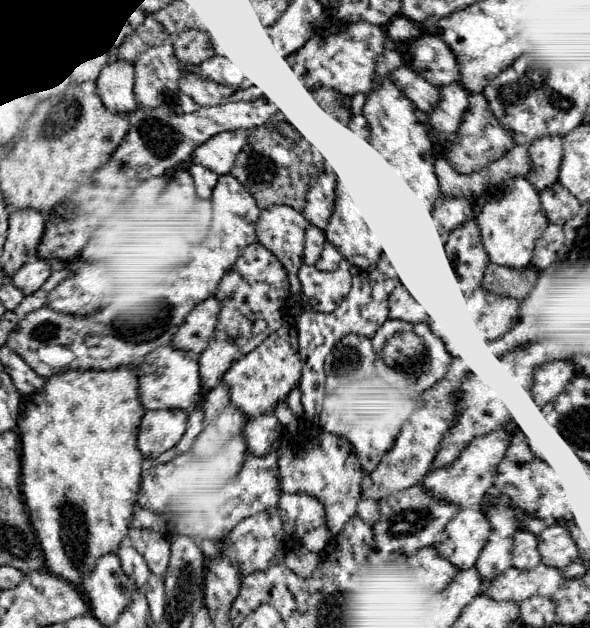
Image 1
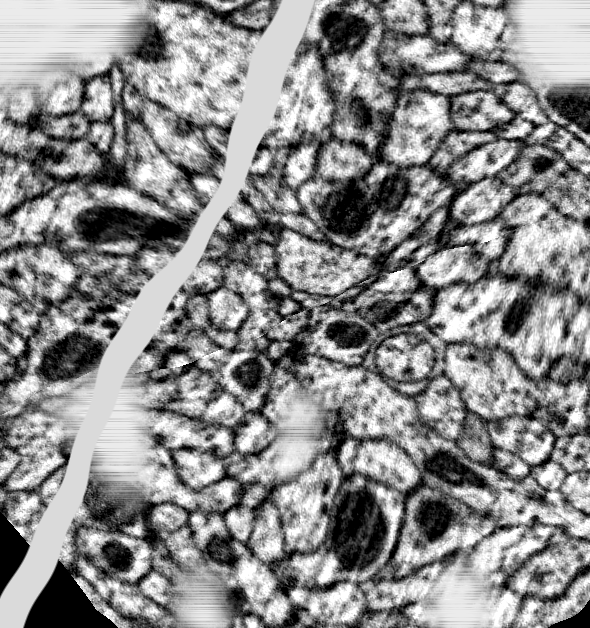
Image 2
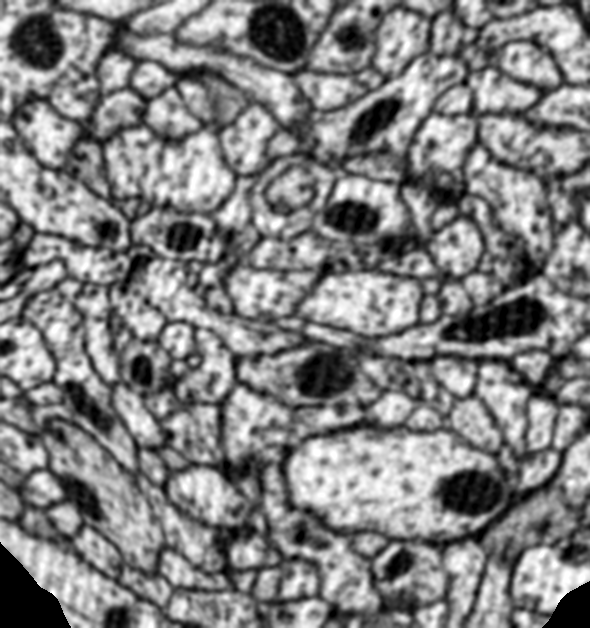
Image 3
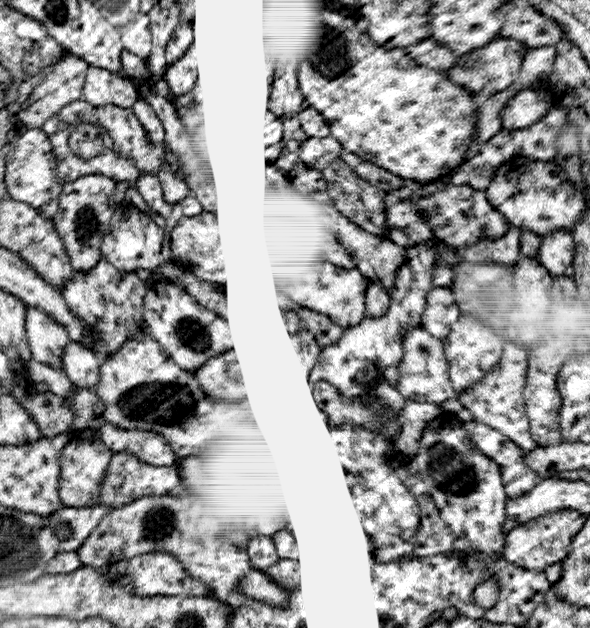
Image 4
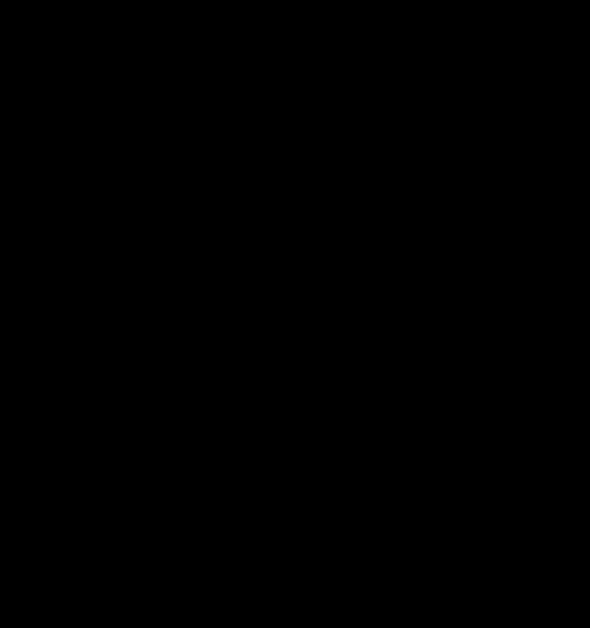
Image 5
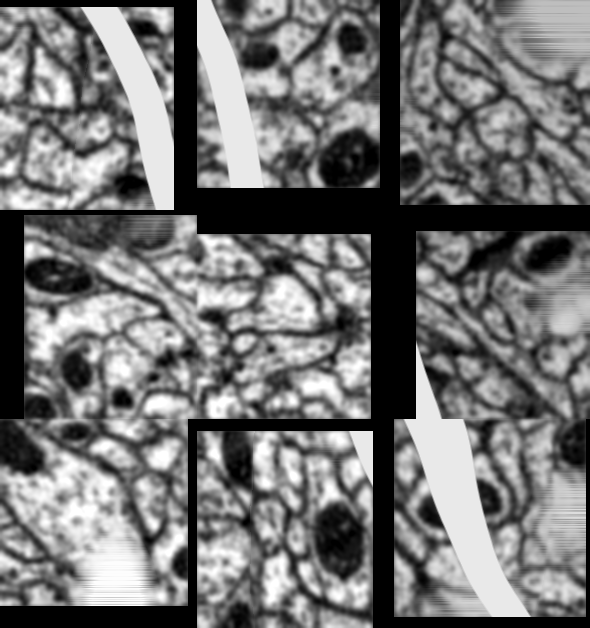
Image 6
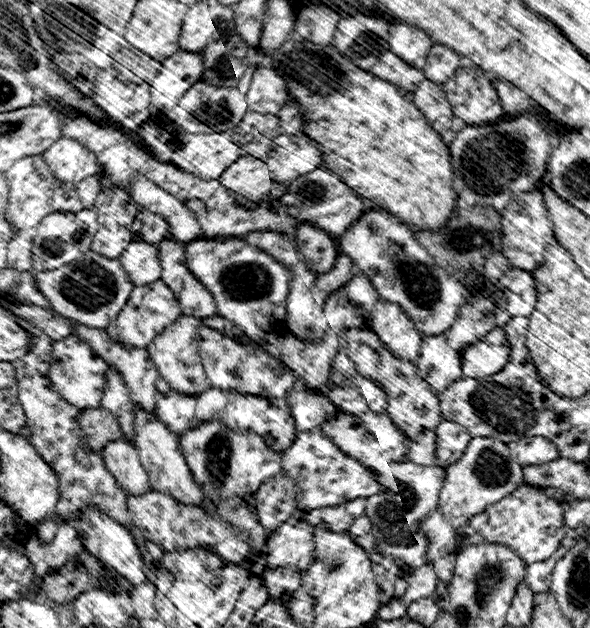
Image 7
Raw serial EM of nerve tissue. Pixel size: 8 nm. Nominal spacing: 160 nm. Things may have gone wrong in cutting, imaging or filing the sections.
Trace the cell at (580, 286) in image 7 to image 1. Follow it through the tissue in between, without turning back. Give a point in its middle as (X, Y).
(64, 140)

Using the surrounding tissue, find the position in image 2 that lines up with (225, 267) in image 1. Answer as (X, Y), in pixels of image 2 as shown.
(428, 168)

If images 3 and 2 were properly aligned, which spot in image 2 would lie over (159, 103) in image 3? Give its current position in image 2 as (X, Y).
(532, 463)

